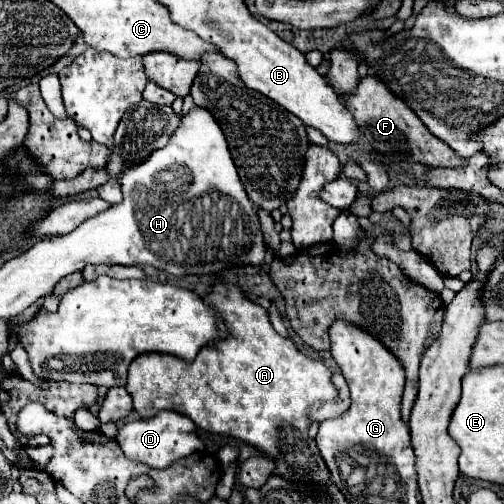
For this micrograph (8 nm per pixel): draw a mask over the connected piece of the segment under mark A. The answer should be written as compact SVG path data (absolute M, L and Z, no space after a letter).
M218 283L210 289L208 307L220 313L224 325L228 327L228 335L212 345L206 345L198 353L194 363L186 363L184 359L162 353L142 353L140 357L136 357L128 369L126 383L126 389L134 401L134 409L140 413L142 419L150 419L156 415L156 411L162 409L174 409L182 415L188 415L204 431L232 435L250 445L256 445L276 461L276 475L294 481L314 481L320 485L328 485L330 473L324 459L320 457L316 443L308 437L310 421L304 411L316 401L336 399L338 391L332 385L332 373L320 361L310 361L302 351L298 351L292 339L278 335L268 321L266 309L244 297L240 287L234 285L234 291L230 291L228 287L226 291L222 291L224 285L226 283Z

